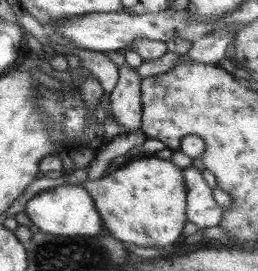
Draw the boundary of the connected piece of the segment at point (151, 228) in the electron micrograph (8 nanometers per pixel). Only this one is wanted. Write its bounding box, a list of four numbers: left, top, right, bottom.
[86,155,186,248]

